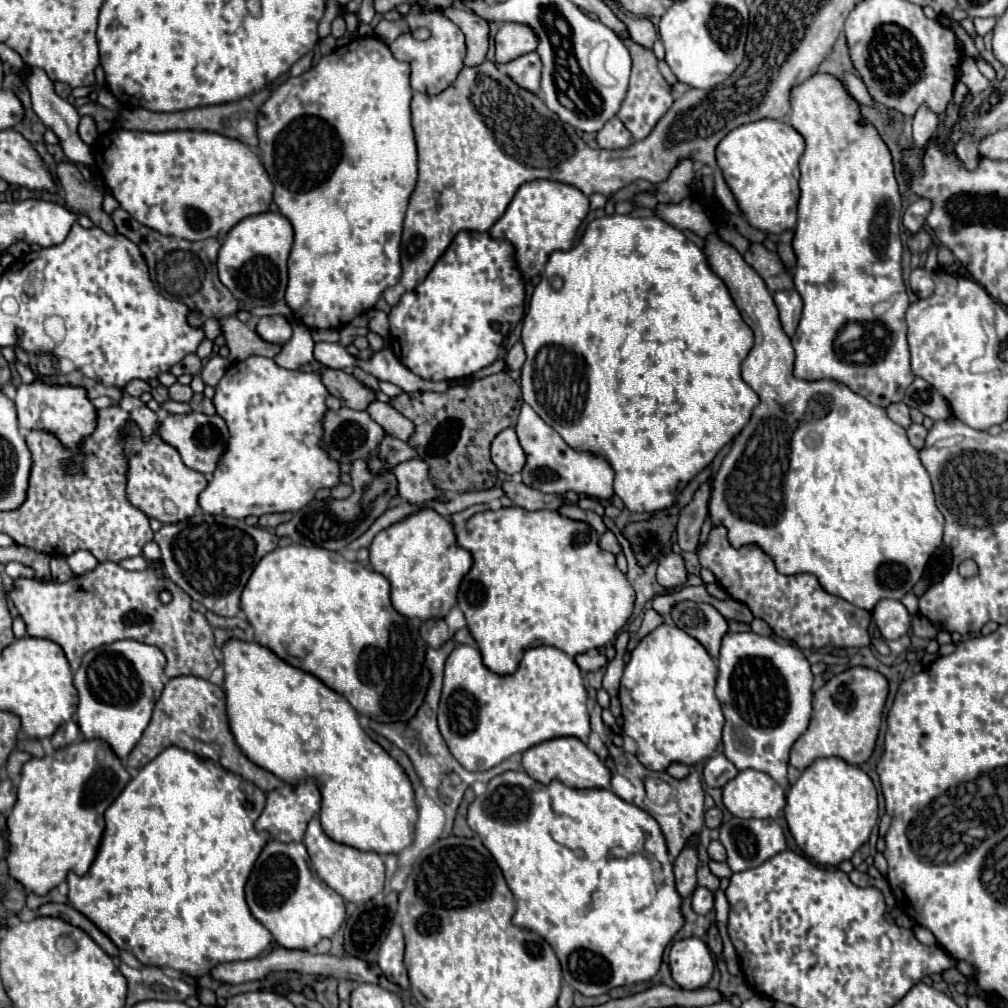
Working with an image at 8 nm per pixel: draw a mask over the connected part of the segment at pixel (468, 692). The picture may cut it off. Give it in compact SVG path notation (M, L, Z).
M459 645L451 651L445 663L443 693L439 701L439 731L453 757L467 767L467 771L487 771L507 757L521 755L529 747L555 737L577 737L587 743L591 725L581 669L569 655L555 647L535 647L523 655L519 669L513 675L497 675L483 665L477 647Z

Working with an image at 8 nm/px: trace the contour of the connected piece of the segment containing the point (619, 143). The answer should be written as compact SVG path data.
M613 117L597 133L597 143L599 143L601 149L623 149L623 147L629 147L633 143L633 137L623 127L623 123L617 117Z

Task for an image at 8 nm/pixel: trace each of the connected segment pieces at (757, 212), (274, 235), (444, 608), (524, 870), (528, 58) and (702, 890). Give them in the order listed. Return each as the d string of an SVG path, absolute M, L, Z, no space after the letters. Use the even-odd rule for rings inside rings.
M759 119L745 123L723 137L715 157L723 171L745 221L767 233L783 233L797 223L799 199L799 159L803 155L803 137L785 121Z
M261 213L239 221L225 237L219 257L217 273L221 283L245 305L275 305L283 301L287 287L287 259L293 245L293 227L281 213Z
M421 509L419 513L383 529L373 539L369 551L373 571L387 577L391 583L395 611L409 619L445 619L449 609L457 603L461 579L471 569L471 553L457 545L453 525L433 509Z
M505 771L503 775L497 775L489 781L489 787L483 795L475 797L475 801L469 805L467 813L469 827L481 837L483 845L489 849L497 865L501 867L505 881L515 897L517 913L513 917L513 923L525 929L535 931L541 935L555 951L555 955L561 961L563 979L579 993L583 995L603 995L615 987L627 985L627 983L641 983L649 981L661 965L663 951L669 945L669 941L675 937L675 933L683 927L683 915L681 915L681 895L675 889L675 877L671 871L671 859L667 853L667 845L663 839L663 833L659 831L659 823L641 807L627 803L619 799L609 789L571 789L563 785L561 781L551 781L547 785L531 779L525 771Z
M527 53L521 55L505 65L507 75L519 83L519 87L527 91L535 91L539 95L539 81L541 81L541 59L537 53Z
M697 887L693 891L693 911L699 915L707 915L713 909L713 893L707 887Z

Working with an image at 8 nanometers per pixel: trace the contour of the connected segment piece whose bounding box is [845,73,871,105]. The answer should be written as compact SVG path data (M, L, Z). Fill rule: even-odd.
M845 73L845 81L849 85L849 91L865 105L871 105L871 99L869 99L869 93L867 93L867 87L859 81L859 77L855 77L853 73Z

